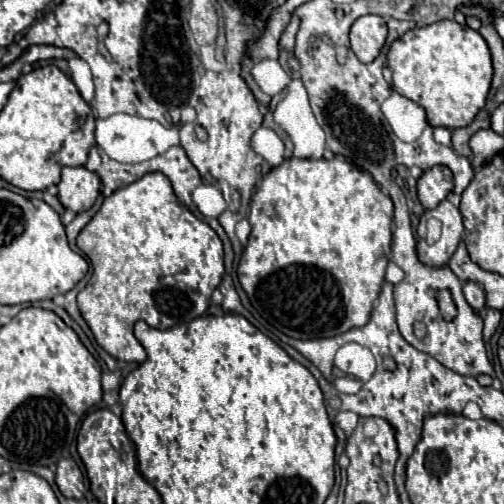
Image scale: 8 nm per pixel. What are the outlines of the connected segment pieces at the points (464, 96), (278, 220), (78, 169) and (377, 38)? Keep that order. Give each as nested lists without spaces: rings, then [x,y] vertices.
[[[441,20],[425,28],[413,28],[405,32],[401,38],[397,38],[391,44],[387,52],[387,66],[391,68],[391,74],[393,74],[393,82],[391,82],[393,90],[413,100],[415,104],[419,104],[427,114],[429,126],[443,126],[449,130],[455,130],[473,122],[477,112],[485,106],[487,92],[491,86],[491,76],[493,76],[491,54],[483,36],[471,30],[469,26],[457,24],[455,20]]]
[[[335,156],[333,160],[299,160],[289,158],[281,166],[271,168],[269,174],[263,176],[257,192],[251,198],[251,210],[249,210],[249,244],[243,250],[243,256],[239,260],[237,276],[239,282],[249,296],[253,308],[279,332],[291,336],[291,338],[327,338],[343,334],[355,326],[365,326],[369,322],[369,312],[373,310],[373,302],[377,300],[381,292],[381,284],[385,280],[385,268],[389,262],[389,250],[391,250],[391,220],[393,220],[393,202],[389,196],[385,196],[379,186],[373,182],[369,172],[355,168],[345,156]]]
[[[63,166],[59,182],[59,200],[67,210],[89,210],[99,196],[101,180],[85,166]]]
[[[367,14],[351,26],[351,50],[361,62],[373,62],[387,38],[387,24],[381,16]]]

